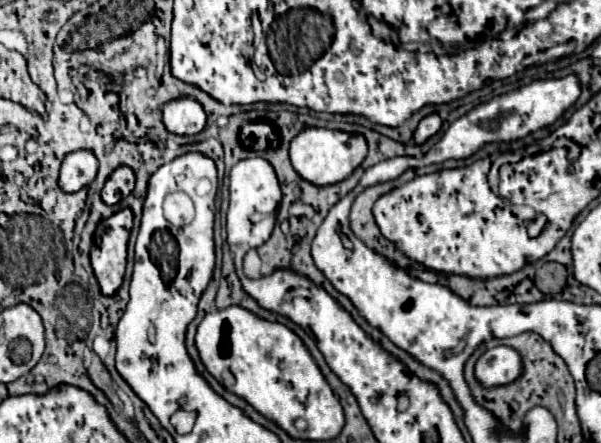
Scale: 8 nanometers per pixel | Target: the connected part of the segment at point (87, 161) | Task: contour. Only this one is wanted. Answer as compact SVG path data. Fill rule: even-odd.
M88 150L72 152L62 160L58 186L66 194L78 192L80 188L94 182L96 170L98 170L98 160L94 158L94 154L90 154Z

